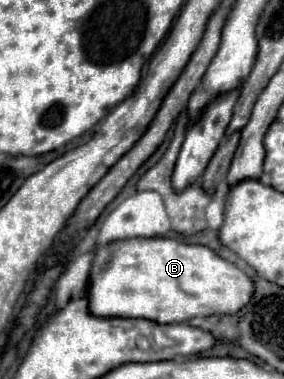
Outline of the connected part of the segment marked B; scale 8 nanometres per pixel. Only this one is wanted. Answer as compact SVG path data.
M134 238L108 244L96 254L88 282L90 312L94 316L148 318L158 324L188 322L192 318L204 318L212 314L236 314L250 302L256 292L252 278L242 268L220 258L208 246L184 244L172 238Z

